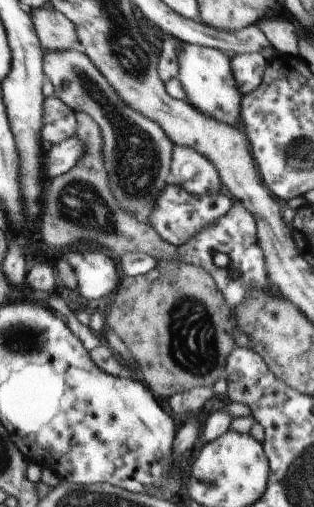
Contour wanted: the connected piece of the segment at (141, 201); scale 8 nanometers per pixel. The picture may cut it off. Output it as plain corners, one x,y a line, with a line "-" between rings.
76,49
44,53
43,71
46,79
54,85
54,96
59,97
72,111
86,112
100,126
106,183
114,195
114,201
118,201
116,205
136,219
146,221
158,203
158,195
162,195
171,180
174,143
158,123
122,103
119,92
110,87
108,80
84,52

